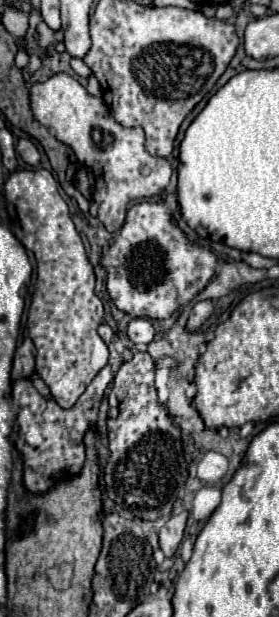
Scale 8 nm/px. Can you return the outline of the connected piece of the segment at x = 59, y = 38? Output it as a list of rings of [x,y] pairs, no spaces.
[[[41,21],[37,26],[37,34],[39,45],[41,49],[47,53],[47,47],[49,47],[52,42],[63,42],[64,41],[64,30],[61,28],[60,31],[52,31],[44,21]]]

